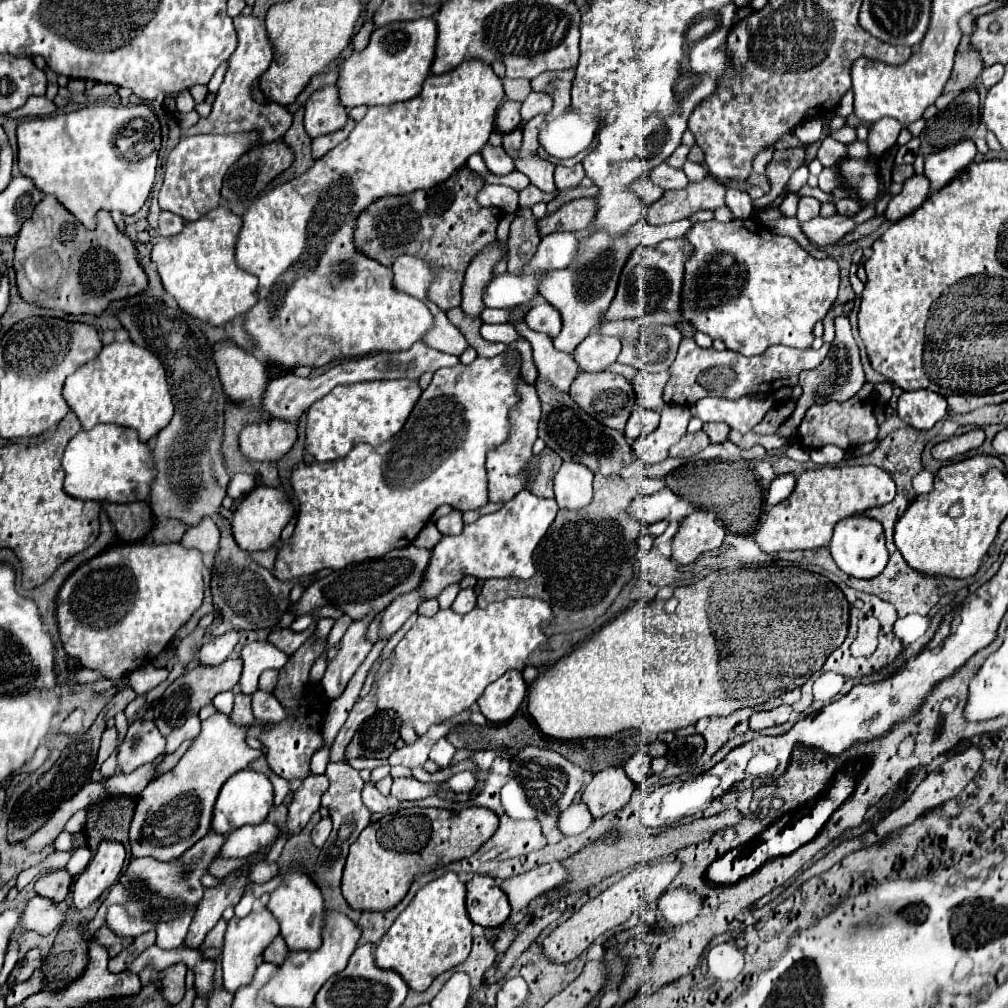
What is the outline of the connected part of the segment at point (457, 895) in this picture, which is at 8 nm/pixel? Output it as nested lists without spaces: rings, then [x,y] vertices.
[[[447,872],[419,888],[415,898],[377,944],[375,964],[395,970],[411,990],[425,992],[439,974],[455,968],[469,954],[473,922],[465,910],[465,894],[465,884],[459,882],[455,872]]]

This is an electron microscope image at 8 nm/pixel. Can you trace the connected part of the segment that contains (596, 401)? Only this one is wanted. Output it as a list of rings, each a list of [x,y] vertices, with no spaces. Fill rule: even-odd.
[[[579,372],[575,382],[571,384],[571,390],[569,390],[569,396],[589,414],[593,416],[597,422],[601,422],[603,426],[607,428],[613,428],[613,430],[619,430],[623,432],[625,430],[625,422],[629,418],[629,414],[633,412],[635,408],[635,390],[633,390],[633,384],[619,376],[619,374],[611,374],[611,372]]]

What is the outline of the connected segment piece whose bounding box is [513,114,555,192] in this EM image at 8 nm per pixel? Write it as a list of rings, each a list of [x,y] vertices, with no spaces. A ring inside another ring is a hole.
[[[539,114],[535,118],[531,118],[529,122],[525,122],[523,126],[523,142],[521,142],[521,150],[519,150],[519,158],[515,158],[515,170],[523,172],[531,184],[535,184],[539,190],[551,192],[553,190],[553,170],[555,164],[543,160],[537,154],[539,148],[539,130],[545,122],[545,116]]]

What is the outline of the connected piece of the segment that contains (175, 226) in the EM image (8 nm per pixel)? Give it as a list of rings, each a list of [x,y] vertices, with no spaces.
[[[161,212],[161,216],[159,216],[159,234],[161,236],[175,236],[183,230],[183,226],[185,226],[185,222],[179,216],[175,216],[171,212]]]

